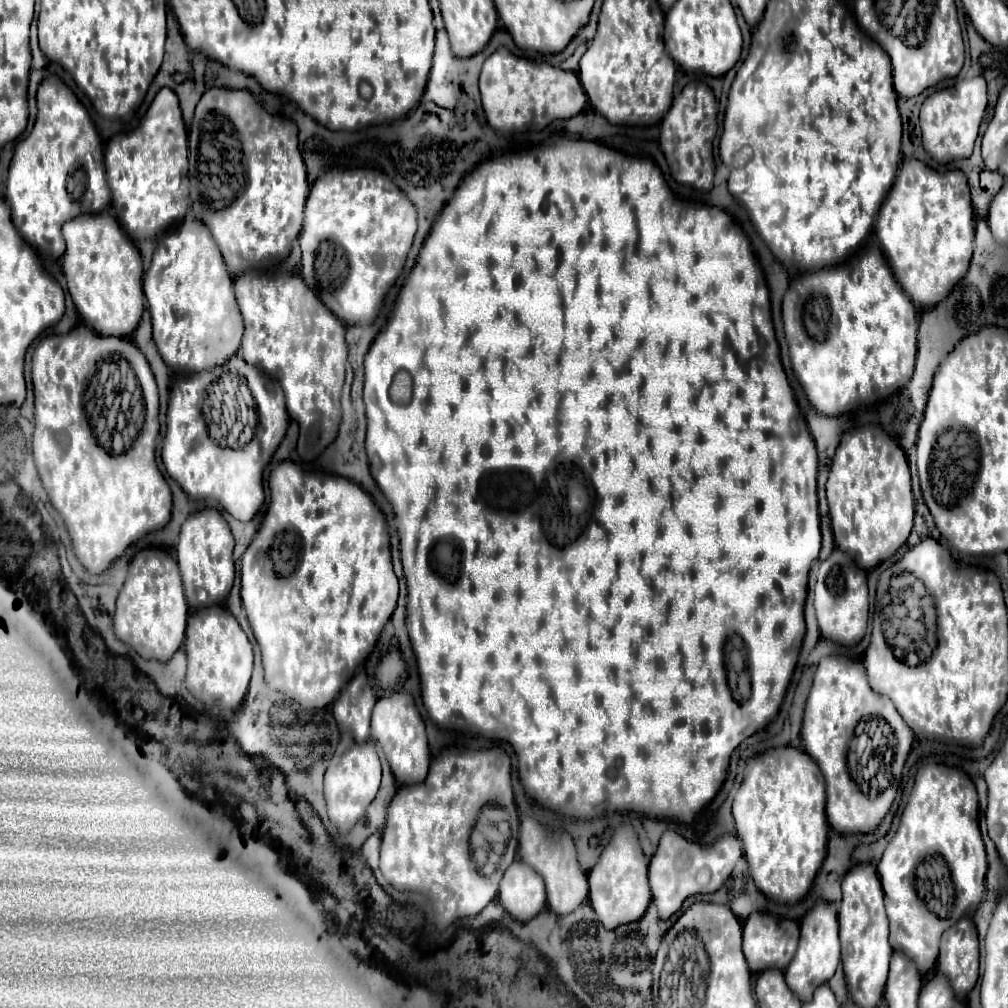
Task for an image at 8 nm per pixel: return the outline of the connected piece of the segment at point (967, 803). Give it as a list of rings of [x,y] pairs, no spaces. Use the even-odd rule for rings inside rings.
[[[935,762],[925,764],[917,770],[899,828],[887,844],[881,862],[877,864],[891,926],[891,948],[901,950],[909,958],[917,960],[921,974],[935,966],[941,934],[961,916],[971,916],[981,902],[985,890],[987,858],[977,816],[979,800],[971,778],[955,766]],[[917,864],[919,872],[915,890],[913,880]],[[917,892],[925,902],[917,896]]]

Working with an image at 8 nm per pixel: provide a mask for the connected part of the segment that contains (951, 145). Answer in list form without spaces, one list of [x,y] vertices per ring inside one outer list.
[[[981,76],[957,80],[953,86],[933,92],[921,106],[921,132],[923,148],[941,164],[955,158],[967,158],[979,134],[979,124],[987,108],[987,84]]]

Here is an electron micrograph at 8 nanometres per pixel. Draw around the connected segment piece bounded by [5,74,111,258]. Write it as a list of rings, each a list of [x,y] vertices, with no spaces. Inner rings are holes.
[[[55,74],[47,76],[39,84],[37,110],[37,122],[31,134],[15,146],[5,200],[11,206],[13,224],[25,242],[59,258],[65,252],[65,240],[61,234],[63,222],[77,214],[101,212],[109,204],[111,192],[105,184],[103,162],[101,158],[95,158],[95,148],[91,148],[89,138],[95,138],[95,146],[99,144],[99,154],[103,150],[93,122],[71,88]]]

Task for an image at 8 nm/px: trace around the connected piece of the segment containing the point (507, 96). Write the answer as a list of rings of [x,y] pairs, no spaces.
[[[505,46],[497,48],[485,60],[479,78],[479,90],[489,126],[501,132],[515,132],[531,126],[545,128],[553,120],[577,116],[587,106],[585,90],[581,88],[581,82],[575,72],[551,66],[547,62],[519,58],[511,54]]]

